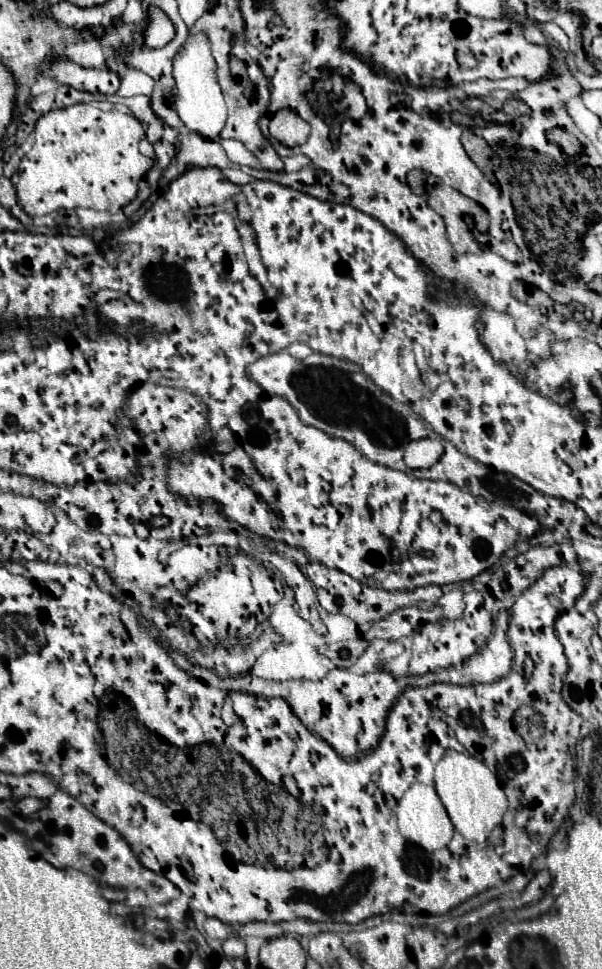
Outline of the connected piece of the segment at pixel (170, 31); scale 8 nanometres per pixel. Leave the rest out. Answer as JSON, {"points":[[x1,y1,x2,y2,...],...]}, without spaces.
{"points":[[150,8,150,24,144,30,144,46,146,48,162,48,174,38,174,26,164,12,158,8]]}

